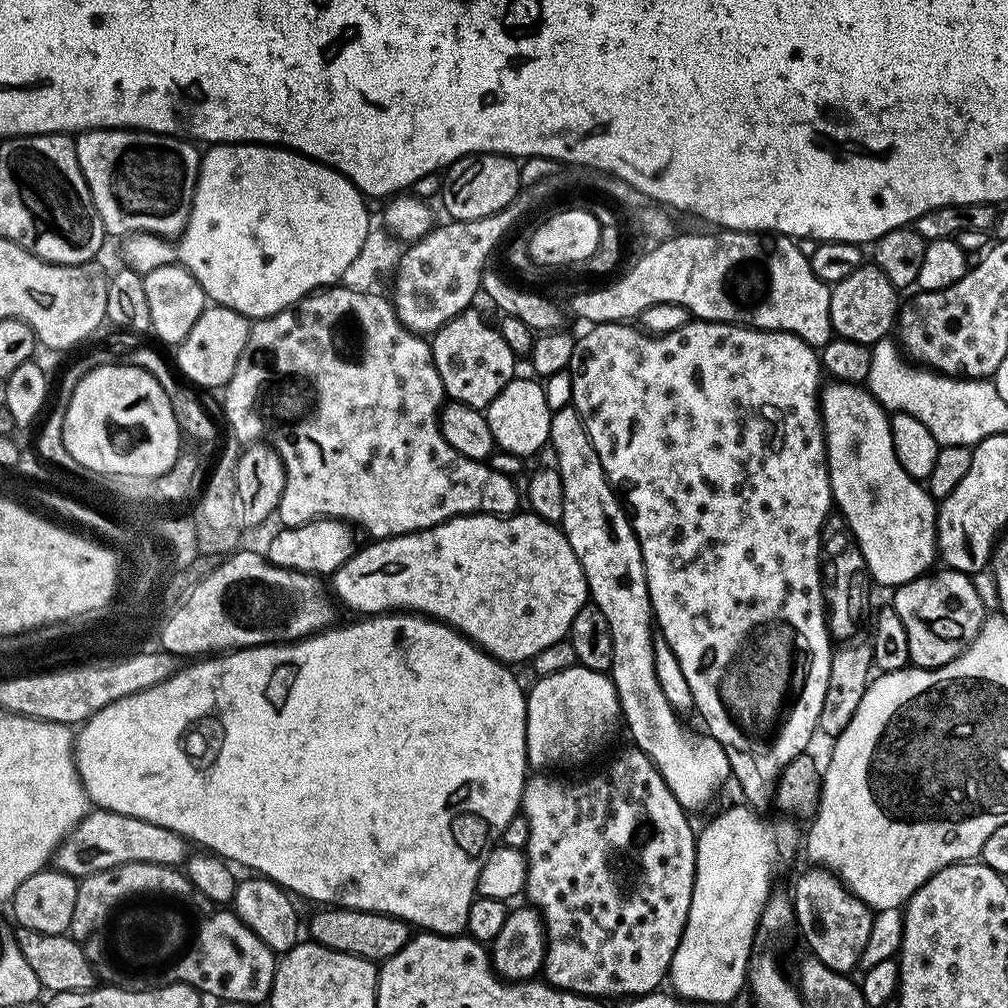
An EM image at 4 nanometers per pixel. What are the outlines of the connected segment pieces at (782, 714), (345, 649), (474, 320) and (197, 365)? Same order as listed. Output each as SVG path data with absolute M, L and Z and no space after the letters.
M689 319L688 323L670 330L669 333L660 335L649 335L641 327L632 322L621 322L619 324L598 324L587 329L581 340L575 341L571 349L567 371L572 373L572 402L571 407L586 426L590 442L598 454L598 462L602 462L602 470L606 470L608 480L622 497L627 511L630 513L632 529L636 535L636 541L640 543L640 556L644 560L644 573L648 579L648 593L652 603L652 615L655 627L659 635L674 650L674 658L678 658L678 666L682 666L682 675L690 686L690 694L695 711L700 711L704 719L707 735L713 736L726 750L726 758L732 767L731 779L736 780L740 792L745 796L747 803L757 810L764 810L767 804L773 803L776 794L776 781L780 779L782 770L794 758L805 755L809 751L808 743L812 735L817 735L820 726L820 715L822 714L822 702L826 699L826 682L830 682L830 662L834 651L834 640L828 630L828 618L826 605L824 603L824 585L820 574L820 533L824 530L824 522L828 519L834 508L832 498L832 487L828 477L828 455L824 445L824 425L820 422L820 394L822 391L822 365L817 349L807 344L802 338L798 338L789 332L765 332L759 328L749 328L743 324L723 324L713 320Z
M397 610L386 612L378 616L364 616L356 618L353 624L344 624L326 628L314 636L307 636L305 640L293 640L291 644L259 644L256 648L237 648L227 654L216 654L211 658L200 658L189 668L181 667L173 672L170 678L158 682L158 686L150 686L138 694L130 694L126 698L118 698L118 702L110 702L98 714L94 714L83 724L79 725L74 736L74 751L76 753L76 769L80 775L82 786L86 790L89 801L93 805L106 809L107 812L126 814L130 818L142 818L146 822L154 822L154 826L166 826L170 830L179 832L185 840L209 853L215 854L233 865L245 864L252 868L253 873L273 880L293 897L305 896L308 900L317 900L320 906L339 906L341 908L357 908L363 912L381 912L402 918L409 926L425 932L437 932L439 936L459 936L467 929L468 915L472 901L476 899L476 883L478 874L482 874L484 857L501 843L506 826L510 826L510 818L520 812L520 799L524 782L530 775L528 763L528 747L526 746L526 718L528 717L528 702L525 685L516 681L511 667L502 660L496 660L489 652L472 643L467 636L462 635L456 628L443 624L440 620L432 620L428 616L421 616L419 612Z
M475 310L458 313L431 337L432 361L442 378L445 393L455 403L487 409L494 398L517 375L518 357L510 350L499 327L487 324Z
M219 306L205 307L198 322L194 322L194 327L190 329L190 334L186 334L181 344L175 345L174 364L179 375L197 389L198 387L223 389L234 374L234 366L238 366L238 358L242 358L242 350L248 341L249 327L249 317L234 310Z

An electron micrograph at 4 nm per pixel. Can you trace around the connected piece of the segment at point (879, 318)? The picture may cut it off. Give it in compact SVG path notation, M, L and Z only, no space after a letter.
M866 262L858 270L854 270L854 274L842 278L842 282L831 285L830 288L830 322L832 323L832 331L841 340L853 340L854 342L862 342L866 345L873 345L880 340L885 339L889 335L891 328L898 320L898 303L896 304L896 296L898 289L892 285L890 278L886 278L886 274L882 274L882 270L878 270L875 264Z

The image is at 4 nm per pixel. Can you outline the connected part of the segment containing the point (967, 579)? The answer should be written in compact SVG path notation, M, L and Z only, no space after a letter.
M945 567L944 572L936 571L929 571L899 585L891 593L891 596L893 595L890 600L891 607L895 608L898 618L902 618L902 626L906 626L906 642L910 642L910 661L918 668L937 668L961 656L974 642L986 615L982 598L978 598L978 590L974 590L974 582L969 573L955 572L949 567Z

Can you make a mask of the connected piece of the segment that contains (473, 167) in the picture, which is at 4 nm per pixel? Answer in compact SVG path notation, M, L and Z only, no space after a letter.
M499 152L462 156L452 163L443 176L444 208L453 221L469 221L498 214L504 207L510 206L522 189L520 164L513 157L501 156Z

